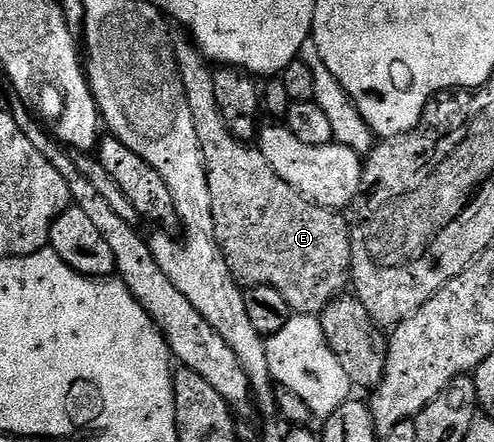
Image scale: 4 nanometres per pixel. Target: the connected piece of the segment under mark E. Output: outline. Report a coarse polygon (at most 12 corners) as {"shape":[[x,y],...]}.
{"shape":[[174,58],[235,281],[298,315],[339,296],[351,222],[224,127],[214,69]]}

